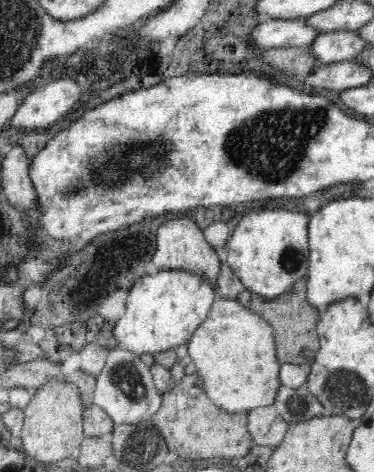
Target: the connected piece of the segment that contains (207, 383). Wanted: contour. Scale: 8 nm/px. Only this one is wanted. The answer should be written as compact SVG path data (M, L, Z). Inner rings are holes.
M217 297L213 302L205 321L202 321L186 341L188 355L196 367L196 373L202 379L206 394L211 401L229 412L248 412L256 407L265 407L274 403L280 379L280 362L276 356L274 333L266 319L244 307L237 299Z

